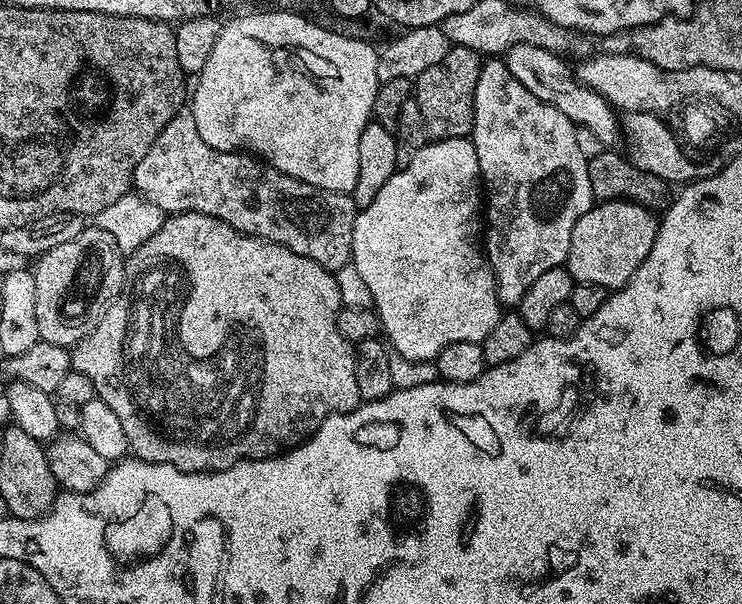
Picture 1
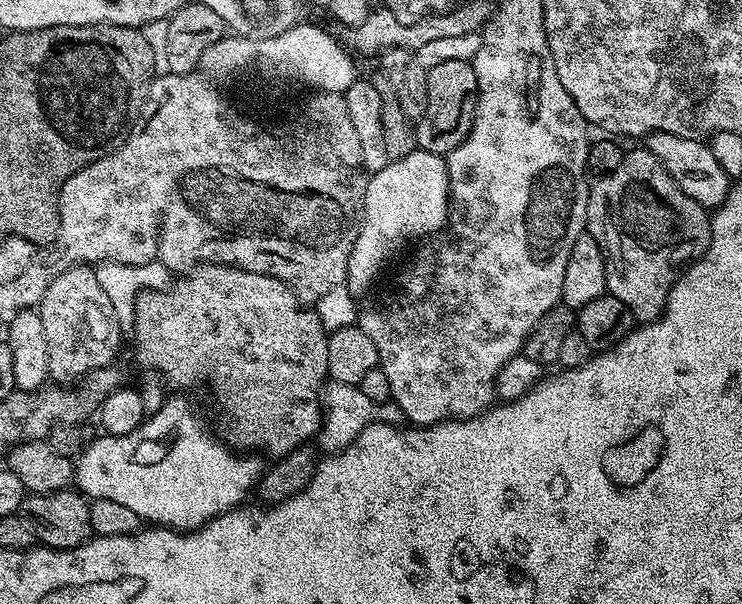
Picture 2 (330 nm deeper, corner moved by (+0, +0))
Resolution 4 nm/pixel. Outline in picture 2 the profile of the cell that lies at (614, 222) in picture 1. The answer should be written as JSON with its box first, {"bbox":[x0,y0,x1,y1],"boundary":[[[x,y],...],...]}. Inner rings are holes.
{"bbox":[586,146,712,321],"boundary":[[[644,146],[633,152],[625,151],[618,167],[612,172],[603,173],[597,180],[600,181],[597,184],[595,181],[588,189],[586,232],[602,257],[602,276],[607,291],[626,305],[637,321],[651,321],[654,316],[652,300],[667,300],[668,292],[678,279],[675,268],[679,264],[687,266],[693,263],[710,246],[712,222],[709,213],[704,213],[705,205],[701,201],[690,198],[690,194],[676,185],[658,157]]]}

